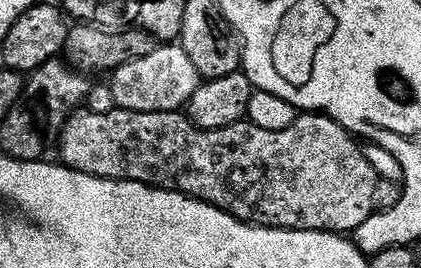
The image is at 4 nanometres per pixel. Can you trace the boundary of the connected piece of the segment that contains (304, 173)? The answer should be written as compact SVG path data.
M87 106L79 107L67 115L62 123L58 136L57 159L67 168L75 168L78 172L86 172L89 176L102 176L105 180L135 180L141 184L150 184L153 188L167 188L169 192L183 192L193 200L203 200L206 204L216 206L228 214L232 214L245 224L258 224L261 228L295 228L296 230L312 230L313 232L336 232L339 234L353 233L360 222L364 222L370 213L374 211L372 206L372 190L376 190L376 182L379 176L374 172L368 159L365 158L363 145L347 130L340 126L330 116L324 116L320 112L303 111L295 115L293 122L284 126L284 130L264 130L264 126L251 124L243 118L235 124L220 126L219 128L198 128L190 121L189 115L181 111L173 112L141 112L140 110L128 110L110 106L107 112L93 112Z

